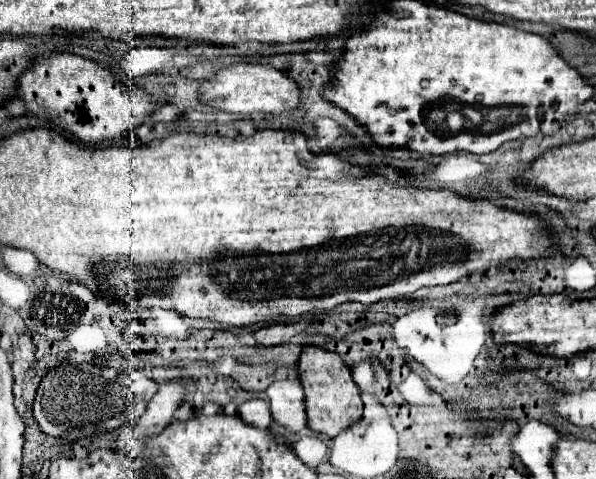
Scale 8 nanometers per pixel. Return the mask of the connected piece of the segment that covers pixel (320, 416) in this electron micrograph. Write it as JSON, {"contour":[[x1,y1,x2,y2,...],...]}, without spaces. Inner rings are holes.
{"contour":[[304,345,298,359,298,375,306,395,308,427,326,437,336,437,342,429,354,425,362,417,360,391,352,379,348,365,334,351,326,351,318,345]]}

